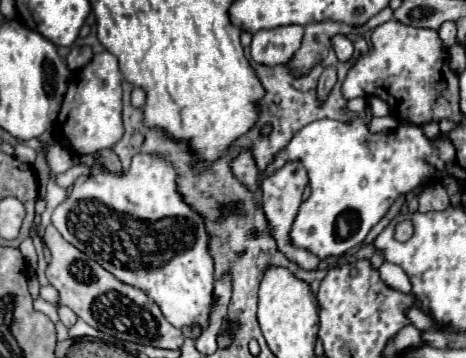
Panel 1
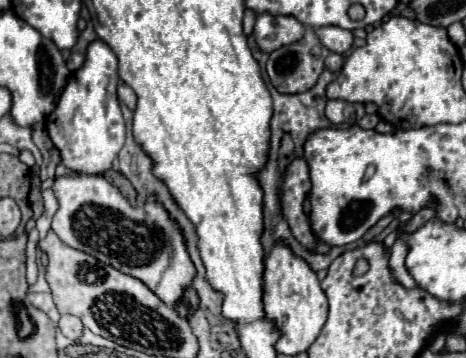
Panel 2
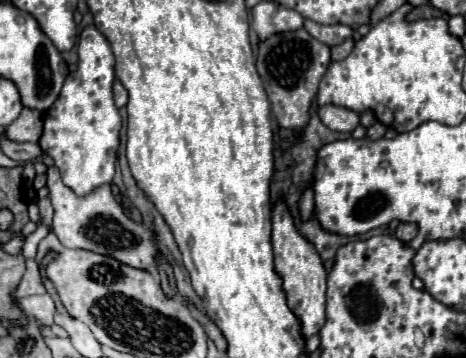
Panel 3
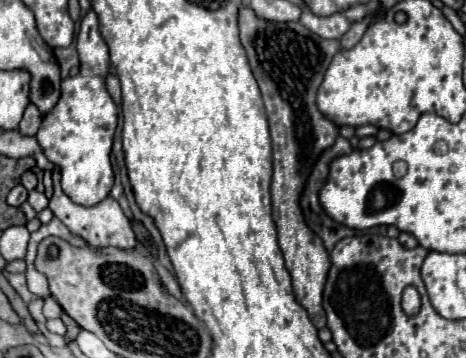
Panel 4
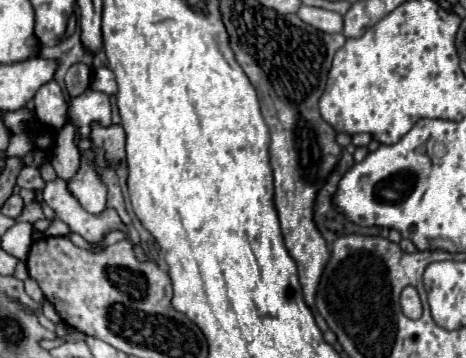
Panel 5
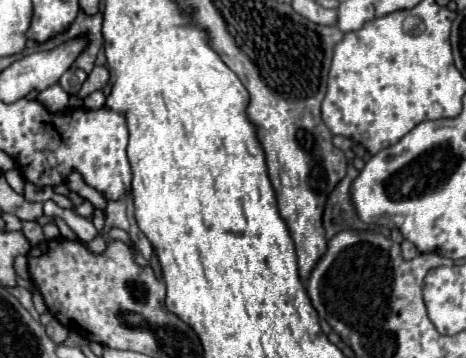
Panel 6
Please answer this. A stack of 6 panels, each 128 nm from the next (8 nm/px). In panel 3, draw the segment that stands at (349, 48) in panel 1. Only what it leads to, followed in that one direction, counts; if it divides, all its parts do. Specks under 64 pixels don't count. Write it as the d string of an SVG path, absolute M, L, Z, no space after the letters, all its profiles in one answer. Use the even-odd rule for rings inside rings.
M306 20L304 22L304 28L320 42L328 44L328 46L338 46L342 44L344 40L348 40L352 36L352 28L350 26L344 26L344 24L332 24L332 26L322 26L322 24L316 24L312 20Z

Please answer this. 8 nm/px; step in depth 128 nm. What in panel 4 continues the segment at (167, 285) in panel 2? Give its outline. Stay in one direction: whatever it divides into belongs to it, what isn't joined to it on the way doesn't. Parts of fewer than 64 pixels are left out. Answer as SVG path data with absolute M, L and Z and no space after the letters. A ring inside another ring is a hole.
M54 168L52 170L52 182L54 182L54 196L50 200L50 210L54 212L54 216L74 234L80 236L88 242L88 246L94 248L106 248L106 246L114 246L114 248L122 248L122 250L132 250L136 248L136 236L134 230L130 226L130 220L124 216L122 208L118 206L118 202L112 196L106 196L102 202L98 202L96 206L80 206L74 204L60 188L60 172Z

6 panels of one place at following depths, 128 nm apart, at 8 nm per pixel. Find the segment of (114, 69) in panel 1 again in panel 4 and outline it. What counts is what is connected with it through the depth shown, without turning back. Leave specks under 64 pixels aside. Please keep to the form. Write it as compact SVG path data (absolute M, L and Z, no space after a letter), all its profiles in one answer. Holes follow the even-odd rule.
M88 12L76 38L80 72L62 80L62 94L58 104L42 120L36 134L46 158L62 172L62 190L82 206L92 206L110 194L114 172L110 164L112 138L118 126L118 108L106 90L106 76L110 70L110 54L98 30L98 18Z

